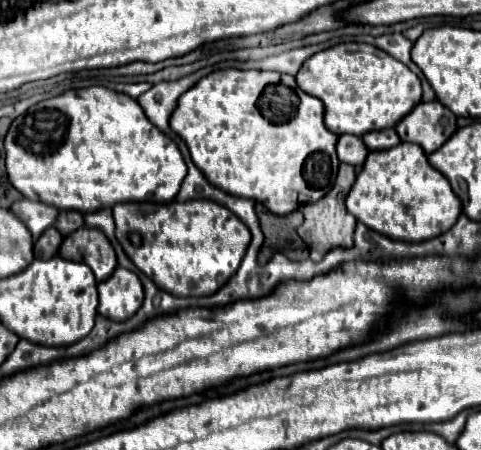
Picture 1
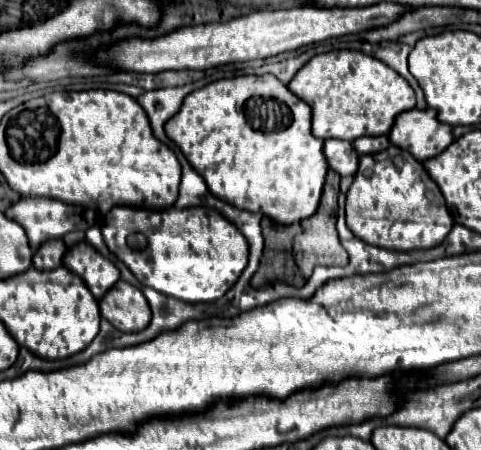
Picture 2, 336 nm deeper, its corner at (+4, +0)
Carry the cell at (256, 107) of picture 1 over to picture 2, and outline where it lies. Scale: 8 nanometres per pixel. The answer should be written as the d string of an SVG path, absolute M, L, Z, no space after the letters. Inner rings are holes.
M273 74L217 80L191 92L181 106L181 112L165 124L165 132L181 148L209 190L235 208L261 212L277 224L301 222L315 214L329 170L323 156L323 140L313 138L311 134L309 104L299 100Z

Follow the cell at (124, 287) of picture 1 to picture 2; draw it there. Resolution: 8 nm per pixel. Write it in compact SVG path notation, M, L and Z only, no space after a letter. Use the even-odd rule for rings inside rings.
M119 280L99 302L101 316L121 332L139 332L151 320L151 308L137 286Z

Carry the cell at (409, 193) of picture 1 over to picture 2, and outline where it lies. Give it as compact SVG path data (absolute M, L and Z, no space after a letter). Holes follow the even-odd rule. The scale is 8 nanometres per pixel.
M389 146L385 152L361 156L359 170L347 192L347 226L357 238L379 248L405 252L433 248L453 228L453 218L439 200L439 188L425 168L411 154Z

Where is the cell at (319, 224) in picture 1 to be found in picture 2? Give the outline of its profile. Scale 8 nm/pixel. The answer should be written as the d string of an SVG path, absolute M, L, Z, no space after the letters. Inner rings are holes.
M333 170L327 172L327 180L325 180L325 186L323 186L323 196L321 196L321 204L319 204L315 216L307 218L307 222L305 220L301 222L303 234L297 236L295 242L293 242L293 256L295 256L295 262L297 262L303 278L309 278L315 266L341 266L343 268L347 264L347 260L349 260L345 248L339 242L337 228L335 228L335 222L337 222L339 180L341 180L341 176L337 176L337 172L333 172Z

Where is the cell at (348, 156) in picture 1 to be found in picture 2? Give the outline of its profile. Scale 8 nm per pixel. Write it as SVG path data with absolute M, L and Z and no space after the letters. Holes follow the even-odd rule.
M325 140L323 154L327 158L327 164L331 170L335 170L341 176L353 176L357 172L359 156L351 142L347 140Z

